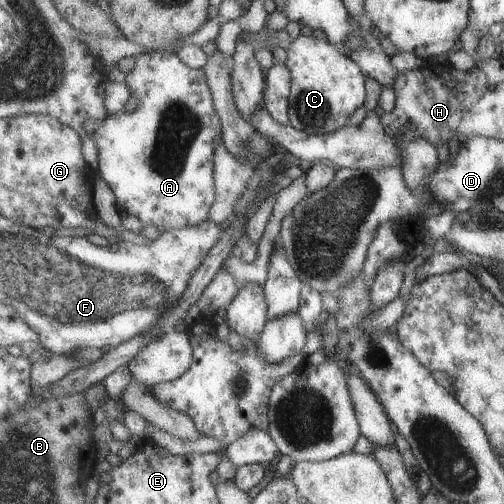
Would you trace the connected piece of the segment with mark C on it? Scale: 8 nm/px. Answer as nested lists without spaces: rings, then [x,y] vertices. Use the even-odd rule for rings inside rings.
[[[298,36],[289,46],[286,62],[291,70],[289,114],[291,125],[309,135],[333,133],[348,125],[350,117],[367,101],[367,77],[361,66],[327,39]]]

